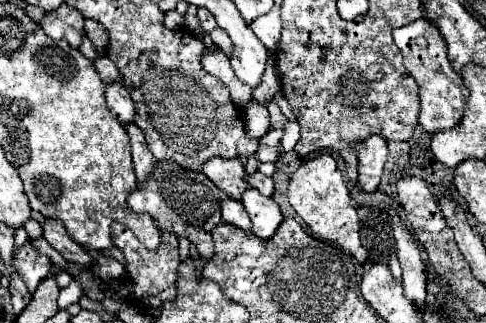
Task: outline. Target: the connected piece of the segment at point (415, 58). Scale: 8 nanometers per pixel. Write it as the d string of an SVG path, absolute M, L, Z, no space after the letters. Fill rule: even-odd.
M407 24L399 30L395 30L395 44L405 56L405 68L409 70L409 74L415 78L415 82L419 86L419 102L421 102L419 124L431 134L439 132L439 130L449 130L449 128L457 126L459 120L463 118L469 90L467 90L463 78L451 68L451 64L447 60L445 46L443 46L443 50L411 50L411 48L431 46L431 36L425 36L425 32L421 32L421 34L411 32L413 26L415 24ZM423 36L427 38L427 42Z

